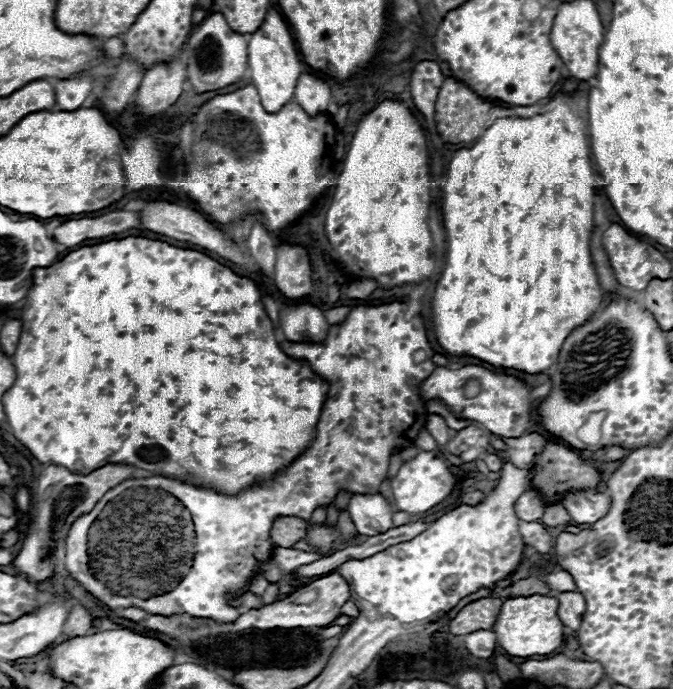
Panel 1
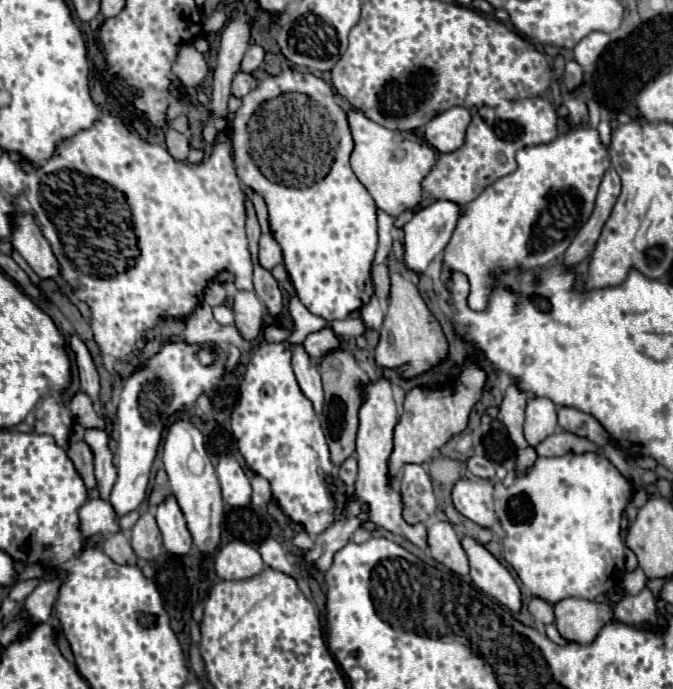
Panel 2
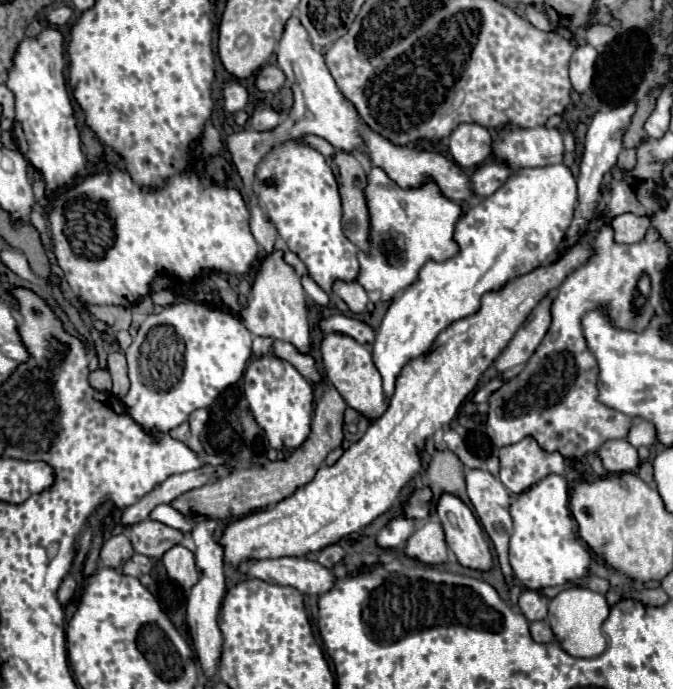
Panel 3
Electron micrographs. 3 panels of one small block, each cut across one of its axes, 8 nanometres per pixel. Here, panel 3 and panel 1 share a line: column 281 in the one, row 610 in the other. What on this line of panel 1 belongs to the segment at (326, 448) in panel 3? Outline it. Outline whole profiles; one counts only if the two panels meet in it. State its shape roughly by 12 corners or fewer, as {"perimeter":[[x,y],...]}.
{"perimeter":[[480,598],[450,620],[456,636],[490,630],[504,600]]}

